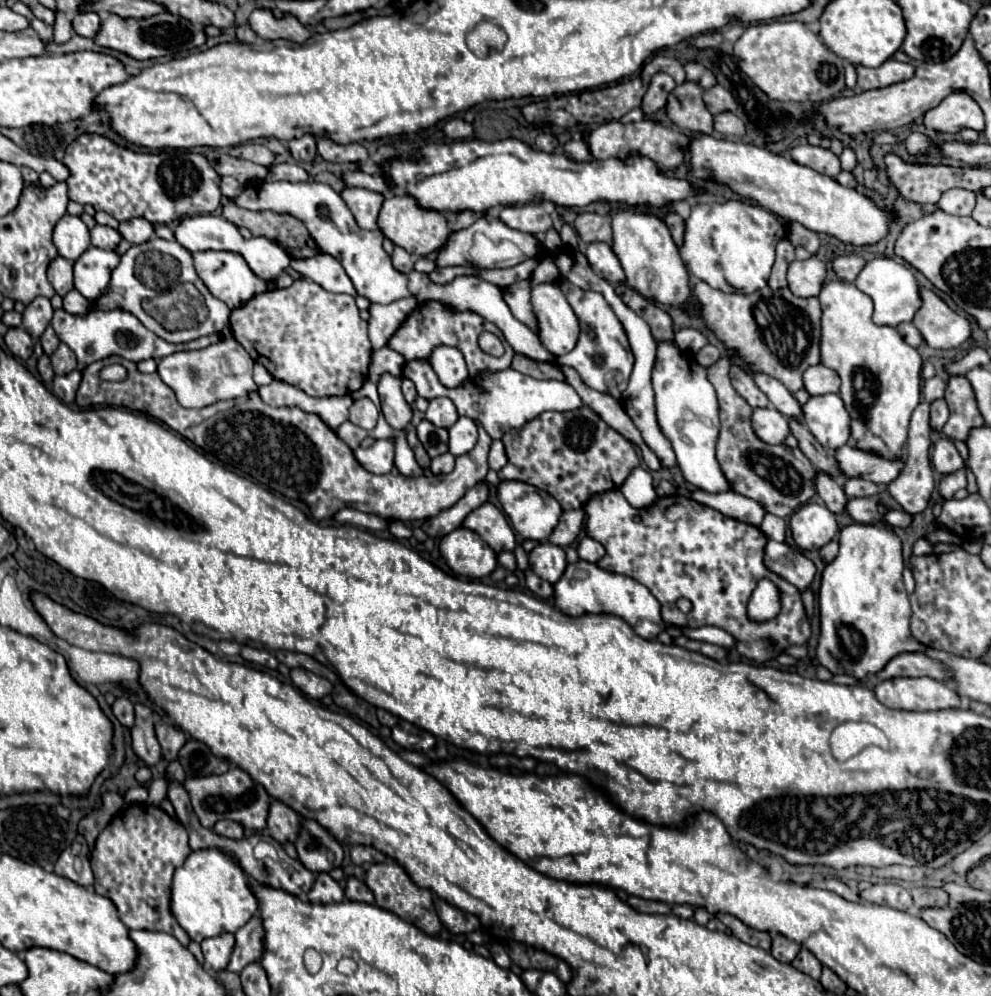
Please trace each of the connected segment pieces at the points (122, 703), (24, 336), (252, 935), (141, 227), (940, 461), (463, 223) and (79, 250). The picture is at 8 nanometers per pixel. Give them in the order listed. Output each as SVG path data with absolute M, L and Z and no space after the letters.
M125 697L115 699L113 713L121 721L121 725L127 725L127 727L133 725L133 703L129 699L125 699Z
M15 327L15 329L9 329L7 335L5 335L5 345L7 349L17 357L17 359L23 359L27 361L33 353L33 341L31 341L31 335L23 329L23 327Z
M257 913L253 919L249 919L249 923L245 923L245 927L241 927L237 931L237 941L235 941L235 949L229 961L229 971L239 973L245 965L259 961L263 957L265 945L265 931L263 931L263 921L261 915Z
M131 219L119 225L119 233L123 239L127 239L131 245L141 245L145 241L149 241L155 235L155 229L149 221L145 219Z
M941 437L935 445L933 445L933 455L931 455L931 461L935 465L935 469L943 475L947 475L949 471L957 471L961 469L965 463L959 455L959 451L955 449L953 441L947 439L947 437Z
M463 211L463 213L457 213L455 215L455 223L449 223L449 229L451 231L459 231L459 229L465 229L465 227L469 227L475 219L479 219L483 213L473 213L473 211Z
M65 215L55 225L53 243L61 257L69 261L77 261L91 247L91 235L87 225L81 221L81 217Z

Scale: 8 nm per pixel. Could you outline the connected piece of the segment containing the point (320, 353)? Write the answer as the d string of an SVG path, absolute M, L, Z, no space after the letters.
M297 279L287 289L265 291L255 295L245 307L233 309L229 323L235 339L257 363L261 363L275 379L291 383L307 395L331 397L337 393L353 393L367 379L373 349L367 337L367 323L359 317L359 309L351 295L333 295L309 279Z

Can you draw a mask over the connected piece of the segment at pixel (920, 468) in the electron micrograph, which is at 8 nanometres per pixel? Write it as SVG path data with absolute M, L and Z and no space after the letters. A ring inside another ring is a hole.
M921 401L919 407L915 409L913 417L911 417L911 425L909 425L909 439L907 439L907 461L905 461L905 469L903 473L889 483L889 493L893 495L893 499L911 515L923 513L929 505L931 493L933 493L933 473L929 467L929 403Z

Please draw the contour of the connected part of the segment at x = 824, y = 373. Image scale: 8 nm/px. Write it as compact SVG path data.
M817 365L817 367L809 367L809 371L805 371L805 389L809 391L809 395L827 395L827 393L839 393L841 387L841 379L837 375L837 371L825 367L825 365Z

